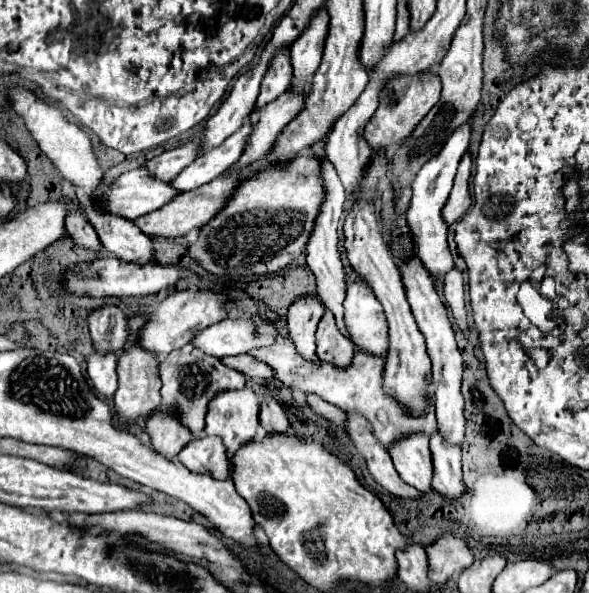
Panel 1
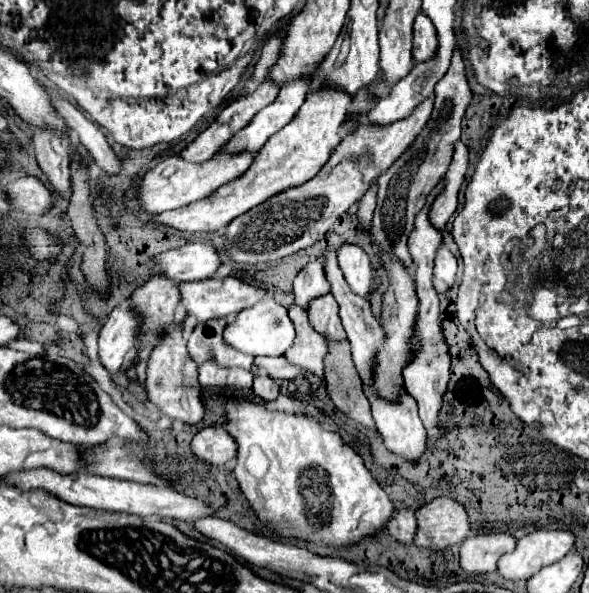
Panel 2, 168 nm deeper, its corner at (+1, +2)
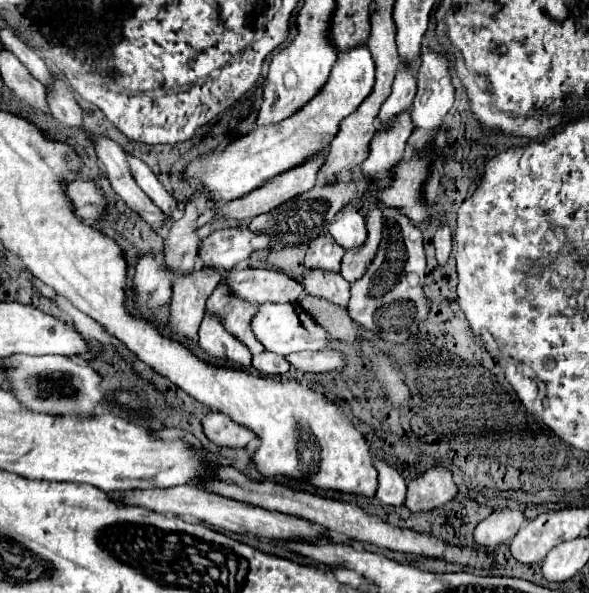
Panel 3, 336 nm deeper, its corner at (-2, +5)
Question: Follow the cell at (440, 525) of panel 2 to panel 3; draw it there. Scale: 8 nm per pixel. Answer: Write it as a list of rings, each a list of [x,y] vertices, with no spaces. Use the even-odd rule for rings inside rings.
[[[434,467],[408,483],[406,507],[412,513],[434,511],[458,497],[458,487],[452,473],[444,467]]]

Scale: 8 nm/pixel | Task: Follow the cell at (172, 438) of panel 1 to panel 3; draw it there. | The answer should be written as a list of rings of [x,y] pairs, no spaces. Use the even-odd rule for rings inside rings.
[[[200,269],[188,277],[172,279],[172,301],[168,333],[198,341],[198,329],[204,317],[204,303],[220,283],[220,271]]]

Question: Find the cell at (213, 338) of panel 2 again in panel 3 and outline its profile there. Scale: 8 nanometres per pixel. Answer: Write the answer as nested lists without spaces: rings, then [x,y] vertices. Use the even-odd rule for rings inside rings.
[[[220,283],[214,289],[214,293],[208,297],[206,309],[208,313],[214,313],[222,321],[224,329],[232,333],[240,343],[244,343],[252,355],[264,351],[264,347],[256,341],[256,337],[252,337],[250,331],[250,319],[252,313],[256,313],[256,305],[232,297],[228,289],[224,289]]]

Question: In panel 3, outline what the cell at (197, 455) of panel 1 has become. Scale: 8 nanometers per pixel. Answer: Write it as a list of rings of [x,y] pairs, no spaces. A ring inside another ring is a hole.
[[[208,413],[204,419],[202,419],[202,427],[204,427],[204,435],[220,445],[220,447],[230,447],[230,449],[236,449],[236,447],[246,447],[256,435],[246,429],[246,427],[240,427],[238,423],[234,423],[232,419],[224,417],[222,413]]]

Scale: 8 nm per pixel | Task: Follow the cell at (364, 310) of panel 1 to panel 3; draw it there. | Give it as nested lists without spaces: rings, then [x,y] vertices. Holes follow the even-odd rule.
[[[340,211],[336,221],[328,225],[328,231],[344,251],[362,249],[368,237],[366,221],[358,211]]]

